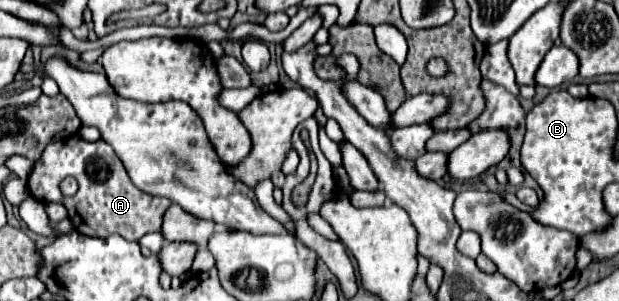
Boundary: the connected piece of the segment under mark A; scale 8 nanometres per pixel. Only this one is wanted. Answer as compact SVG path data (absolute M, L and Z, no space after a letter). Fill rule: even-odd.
M72 137L72 139L50 143L44 149L42 159L34 165L30 173L28 189L42 203L50 203L50 201L64 203L68 209L72 227L78 233L84 233L90 237L108 237L118 234L131 242L138 242L142 235L150 231L159 231L162 215L172 203L170 199L148 195L138 187L134 187L122 161L114 155L112 147L102 139L88 142ZM90 169L94 169L94 195L90 195ZM70 175L78 181L78 193L74 197L62 197L60 181Z

